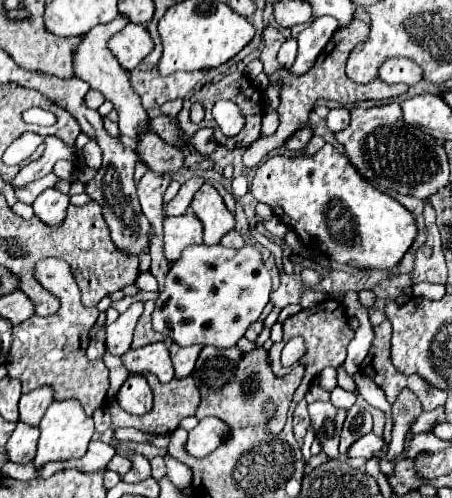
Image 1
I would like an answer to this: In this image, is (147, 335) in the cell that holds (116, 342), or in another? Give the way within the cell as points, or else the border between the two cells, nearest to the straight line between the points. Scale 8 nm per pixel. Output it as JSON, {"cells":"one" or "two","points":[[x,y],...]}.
{"cells":"two","points":[[131,348],[131,343],[134,339],[135,327],[137,326],[139,317],[141,317],[144,311],[144,303]]}

